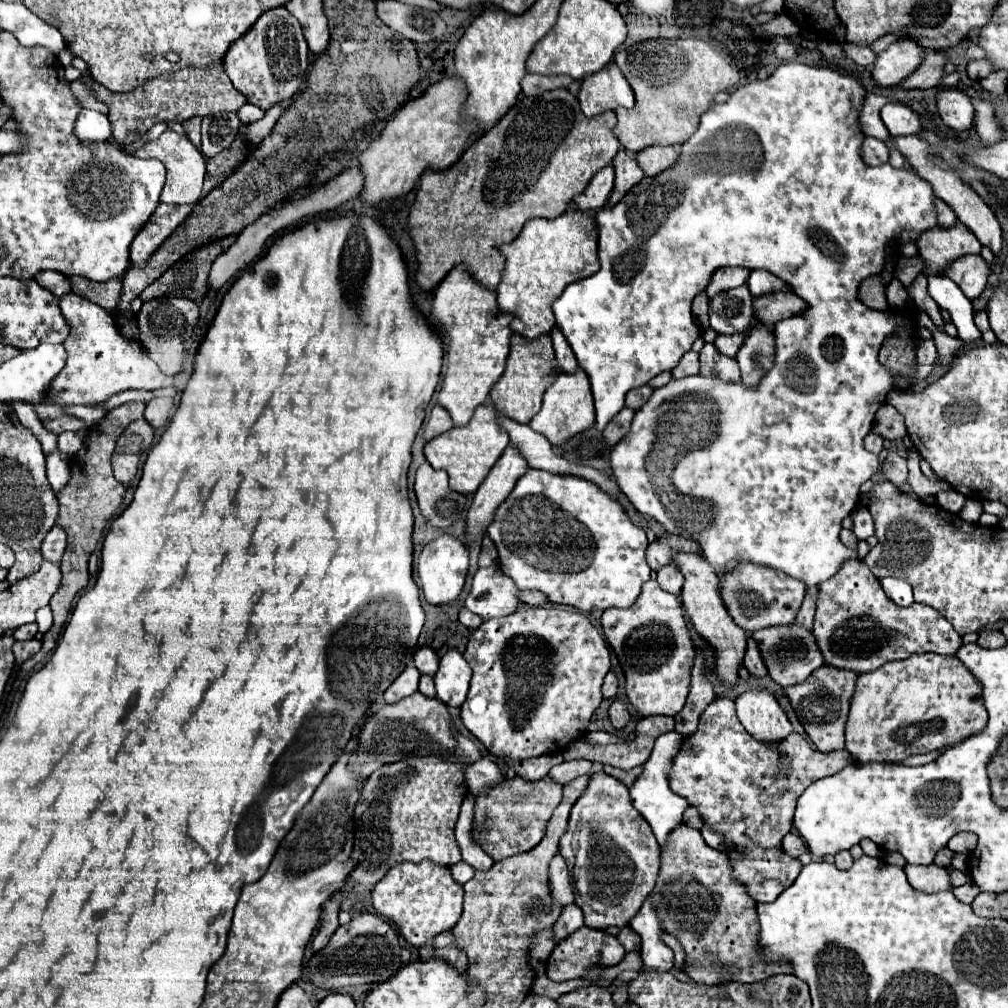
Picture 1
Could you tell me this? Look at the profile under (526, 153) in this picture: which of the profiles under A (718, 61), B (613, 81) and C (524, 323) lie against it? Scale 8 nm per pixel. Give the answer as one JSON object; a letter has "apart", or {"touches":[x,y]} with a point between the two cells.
{"A":{"touches":[614,128]},"B":{"touches":[588,116]},"C":{"touches":[517,235]}}

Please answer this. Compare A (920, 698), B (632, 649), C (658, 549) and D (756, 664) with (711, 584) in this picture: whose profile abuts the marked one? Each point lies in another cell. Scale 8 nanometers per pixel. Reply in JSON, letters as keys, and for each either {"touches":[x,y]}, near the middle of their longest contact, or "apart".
{"A":"apart","B":{"touches":[682,605]},"C":{"touches":[684,552]},"D":{"touches":[745,650]}}

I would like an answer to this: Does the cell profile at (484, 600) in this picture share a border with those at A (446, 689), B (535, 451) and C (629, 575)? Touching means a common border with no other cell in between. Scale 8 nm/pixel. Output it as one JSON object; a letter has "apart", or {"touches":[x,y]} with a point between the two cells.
{"A":"apart","B":"apart","C":{"touches":[509,577]}}

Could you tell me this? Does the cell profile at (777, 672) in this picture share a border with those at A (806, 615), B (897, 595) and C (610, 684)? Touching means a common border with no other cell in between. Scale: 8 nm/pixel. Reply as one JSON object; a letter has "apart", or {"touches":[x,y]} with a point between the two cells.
{"A":{"touches":[802,625]},"B":"apart","C":"apart"}

